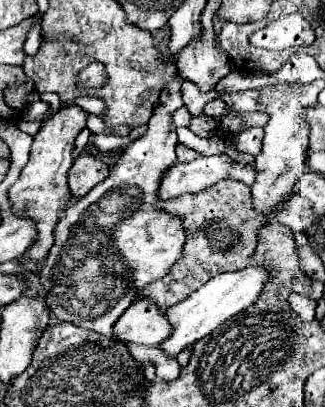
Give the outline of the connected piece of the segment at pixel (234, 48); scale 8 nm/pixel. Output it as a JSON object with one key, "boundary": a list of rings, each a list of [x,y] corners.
{"boundary":[[[233,22],[223,24],[223,30],[219,34],[219,46],[227,52],[237,70],[275,72],[287,62],[287,58],[291,58],[291,54],[297,52],[297,48],[289,48],[283,52],[255,48],[249,44],[249,24]]]}

